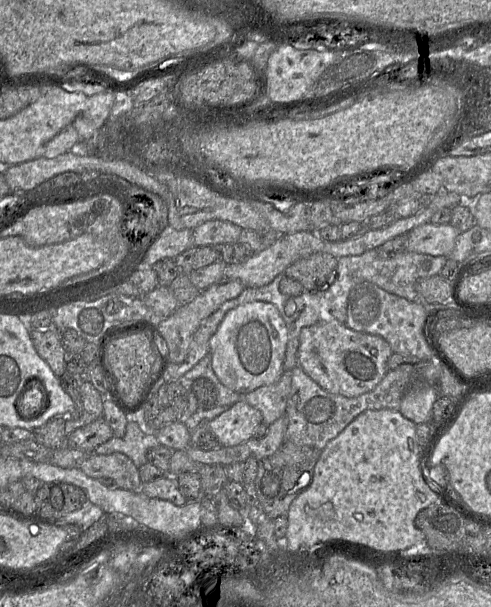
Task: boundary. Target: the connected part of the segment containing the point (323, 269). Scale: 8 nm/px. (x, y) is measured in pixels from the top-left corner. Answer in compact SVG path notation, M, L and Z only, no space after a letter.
M316 252L299 258L283 271L284 276L298 281L304 291L319 289L336 273L337 258L325 252Z

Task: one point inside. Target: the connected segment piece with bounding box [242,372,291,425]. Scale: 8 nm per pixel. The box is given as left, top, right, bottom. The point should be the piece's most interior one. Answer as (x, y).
(270, 400)

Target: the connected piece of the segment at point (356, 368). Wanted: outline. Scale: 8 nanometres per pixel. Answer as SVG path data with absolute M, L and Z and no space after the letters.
M321 319L301 329L297 364L324 390L352 398L380 383L388 371L387 360L392 353L388 342L379 335L352 330L334 319Z

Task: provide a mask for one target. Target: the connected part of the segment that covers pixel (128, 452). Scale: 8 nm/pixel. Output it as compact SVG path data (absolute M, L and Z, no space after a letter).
M129 419L124 436L113 436L96 447L94 453L103 455L114 452L123 453L139 468L147 463L148 451L157 445L159 442L155 431L147 430L146 426L137 423L134 419Z

